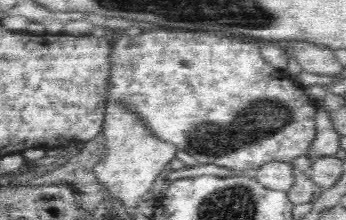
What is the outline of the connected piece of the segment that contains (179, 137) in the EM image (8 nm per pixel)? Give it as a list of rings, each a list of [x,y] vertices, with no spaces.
[[[159,27],[135,37],[120,33],[120,39],[112,47],[112,84],[114,84],[114,89],[110,91],[110,98],[124,96],[132,109],[144,116],[144,120],[150,124],[150,128],[160,138],[176,142],[179,148],[188,151],[190,155],[200,157],[200,163],[204,161],[204,164],[213,163],[229,170],[242,169],[249,171],[264,165],[267,161],[291,161],[296,157],[306,156],[311,151],[312,143],[316,139],[315,117],[318,111],[318,103],[316,103],[316,99],[312,99],[310,93],[306,93],[306,89],[300,83],[296,85],[296,81],[290,79],[286,69],[280,71],[280,68],[272,65],[272,62],[268,62],[266,58],[262,57],[261,46],[260,41],[240,41],[238,37],[224,37],[219,34],[208,35],[208,33],[200,33],[200,37],[198,37],[198,33],[180,32]]]

